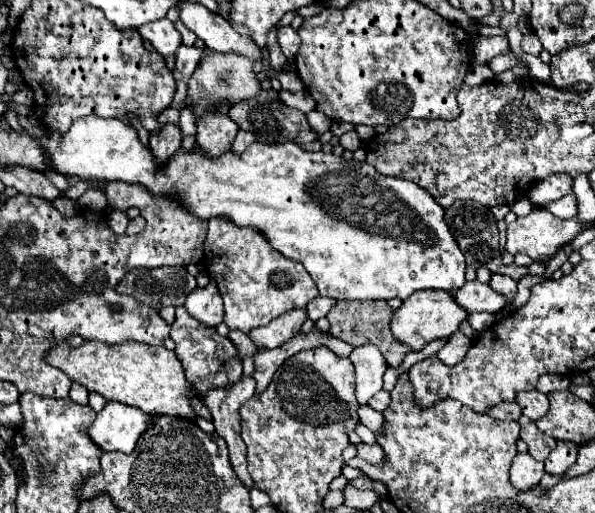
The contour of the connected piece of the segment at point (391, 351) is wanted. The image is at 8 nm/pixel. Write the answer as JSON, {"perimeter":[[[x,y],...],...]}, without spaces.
{"perimeter":[[[345,300],[345,302],[337,302],[329,314],[327,314],[327,320],[331,324],[331,334],[351,346],[361,346],[361,344],[375,344],[387,366],[391,368],[397,368],[401,366],[403,358],[411,352],[403,342],[397,342],[397,338],[393,338],[393,332],[389,330],[389,324],[391,324],[391,318],[393,318],[393,308],[385,302],[385,300],[367,300],[367,302],[361,302],[361,300]]]}

